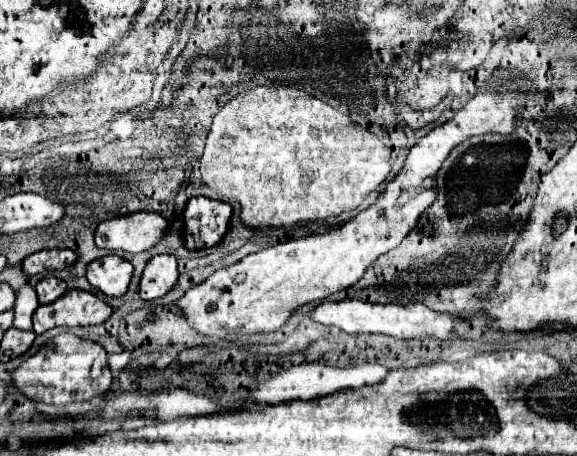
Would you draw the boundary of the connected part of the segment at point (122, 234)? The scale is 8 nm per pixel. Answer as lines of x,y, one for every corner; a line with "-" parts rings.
150,211
106,219
96,227
96,245
108,251
142,253
156,247
168,227
170,221
164,215

